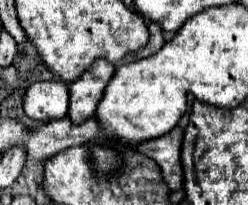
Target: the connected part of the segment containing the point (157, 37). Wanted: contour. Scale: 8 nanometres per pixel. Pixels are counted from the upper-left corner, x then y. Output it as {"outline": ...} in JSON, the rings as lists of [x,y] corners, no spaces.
{"outline":[[[150,23],[148,29],[150,29],[150,41],[148,41],[148,45],[146,45],[142,51],[138,51],[138,53],[132,55],[134,59],[142,59],[142,57],[148,57],[148,55],[154,55],[154,53],[160,51],[162,45],[164,45],[164,37],[162,37],[160,25],[158,25],[158,23]]]}

